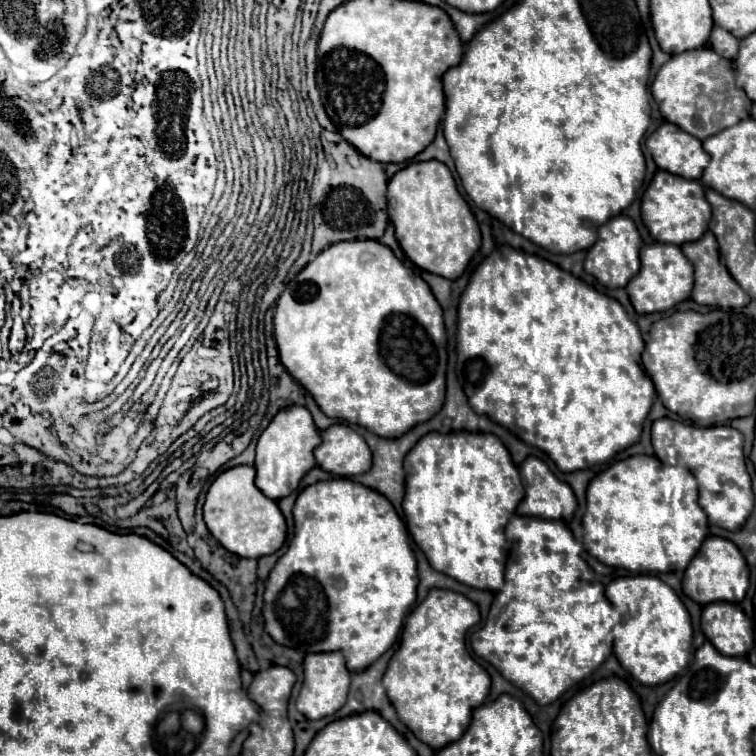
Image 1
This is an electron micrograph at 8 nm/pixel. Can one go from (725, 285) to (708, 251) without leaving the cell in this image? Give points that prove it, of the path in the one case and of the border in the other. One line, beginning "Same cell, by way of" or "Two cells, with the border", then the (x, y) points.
Same cell, by way of (716, 267)

